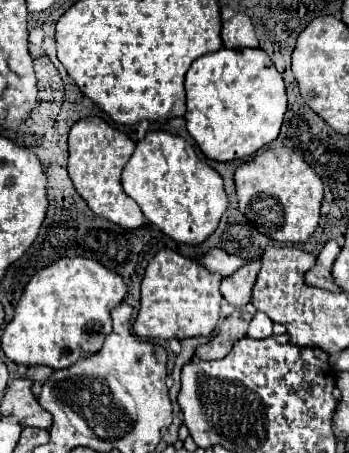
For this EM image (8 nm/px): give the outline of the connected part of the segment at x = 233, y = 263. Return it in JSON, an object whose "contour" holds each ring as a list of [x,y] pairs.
{"contour":[[[212,247],[212,249],[208,249],[198,261],[200,261],[204,267],[208,267],[210,271],[220,273],[222,277],[232,275],[238,267],[244,265],[244,261],[242,261],[240,257],[230,255],[230,253],[226,253],[224,249],[220,249],[220,247]]]}

